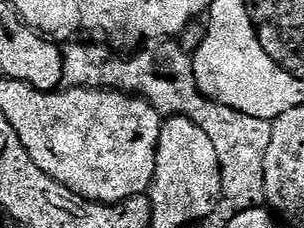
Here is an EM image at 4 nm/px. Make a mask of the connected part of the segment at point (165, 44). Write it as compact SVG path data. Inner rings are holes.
M95 41L79 42L72 42L68 46L72 47L63 51L63 82L67 87L125 91L128 95L138 95L152 103L159 110L160 116L183 116L201 125L201 129L213 137L219 164L223 166L223 189L229 199L231 195L235 209L248 211L251 208L262 208L266 204L265 157L269 153L272 124L266 119L234 111L203 94L197 85L195 60L179 41L159 41L128 55Z

